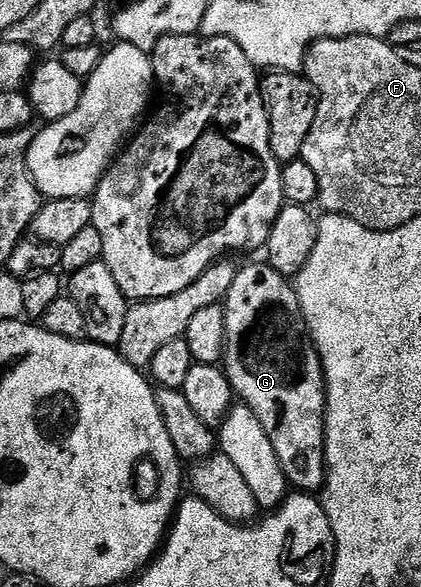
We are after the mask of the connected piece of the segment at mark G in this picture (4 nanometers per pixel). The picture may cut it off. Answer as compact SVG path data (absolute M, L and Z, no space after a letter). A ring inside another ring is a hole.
M265 261L255 266L243 265L236 280L232 280L232 288L228 288L224 309L224 369L230 386L241 405L252 408L256 420L264 424L264 432L268 432L268 440L276 448L287 483L298 492L321 491L326 485L326 371L306 329L297 289L287 275L276 272Z

